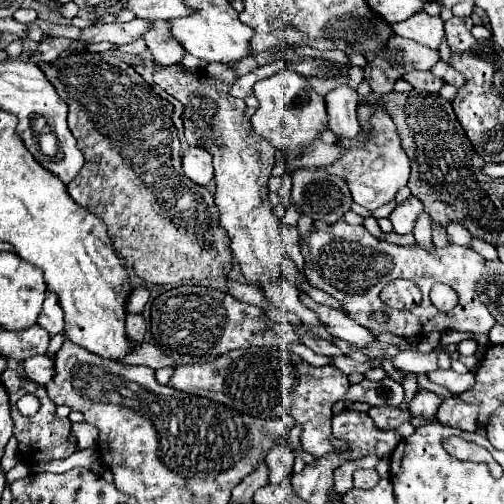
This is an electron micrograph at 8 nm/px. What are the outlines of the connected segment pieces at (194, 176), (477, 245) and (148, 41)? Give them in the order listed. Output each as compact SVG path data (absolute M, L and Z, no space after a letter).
M189 147L183 153L183 171L191 181L199 185L207 185L213 179L213 165L209 151L201 147Z
M471 237L469 247L475 249L475 251L477 251L481 257L485 257L485 259L497 259L497 251L495 251L495 247L493 247L491 243L485 243L485 241L481 241L481 239L473 239L473 237Z
M167 21L153 23L153 27L149 27L149 31L145 31L143 41L149 47L149 51L153 53L155 61L161 65L175 65L185 55L185 49L181 49L181 45L169 33Z

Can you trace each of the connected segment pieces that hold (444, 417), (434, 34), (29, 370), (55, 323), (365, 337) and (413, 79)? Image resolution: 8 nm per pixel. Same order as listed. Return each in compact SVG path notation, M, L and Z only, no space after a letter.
M451 397L451 399L445 399L443 405L439 407L437 419L461 431L475 431L477 411L479 411L479 405L469 405L469 403L463 403L459 397Z
M417 11L417 15L411 15L409 19L395 23L393 33L401 37L409 37L431 49L437 49L441 39L445 37L441 17L431 17L425 11Z
M45 355L27 359L23 363L23 369L25 369L27 377L39 385L45 385L45 383L49 383L49 379L53 379L53 359L49 359Z
M47 293L47 299L43 303L43 311L39 313L37 325L41 325L45 331L49 331L51 337L55 337L57 333L63 331L63 311L59 307L55 293Z
M299 293L299 299L301 303L315 311L317 317L319 317L319 323L327 327L327 331L335 337L335 339L343 339L351 345L357 345L357 347L367 347L373 343L373 337L369 331L365 331L365 327L361 327L359 323L355 323L353 319L349 319L343 311L339 309L331 309L331 307L325 307L325 305L319 305L315 303L311 297L307 297L305 293Z
M411 71L411 73L405 73L403 79L409 81L415 89L429 91L429 93L437 93L443 87L443 81L429 71L425 71L425 73L423 71Z

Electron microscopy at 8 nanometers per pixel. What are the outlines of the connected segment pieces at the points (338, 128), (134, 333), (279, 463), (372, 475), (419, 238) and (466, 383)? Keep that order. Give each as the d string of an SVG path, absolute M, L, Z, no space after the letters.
M335 87L325 95L327 103L327 127L337 137L355 137L359 131L357 121L357 105L359 95L349 87Z
M129 313L127 315L127 335L129 339L133 339L135 343L141 343L143 341L143 335L145 335L145 321L143 321L143 315L133 315Z
M277 445L265 457L265 465L269 467L269 483L287 483L293 469L293 451L285 445Z
M357 469L353 473L353 483L357 489L369 489L375 487L379 481L379 475L375 469Z
M421 213L421 215L417 217L413 235L415 235L415 241L417 241L421 247L429 249L429 247L433 245L433 241L431 241L431 219L429 219L427 213Z
M437 369L437 371L429 373L429 379L431 379L433 383L437 383L437 385L443 385L443 387L449 389L453 395L459 395L459 393L471 389L473 383L475 383L475 377L473 377L471 373L459 375L459 373L455 373L453 369L447 369L447 371Z

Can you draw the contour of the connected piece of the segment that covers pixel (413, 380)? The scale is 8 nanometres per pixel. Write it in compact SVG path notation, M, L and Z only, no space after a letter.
M409 373L402 385L405 391L404 404L407 404L411 401L418 390L417 375L414 373Z

